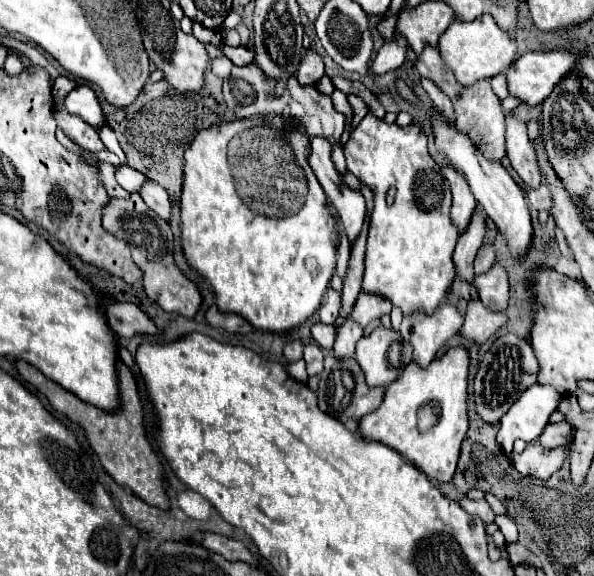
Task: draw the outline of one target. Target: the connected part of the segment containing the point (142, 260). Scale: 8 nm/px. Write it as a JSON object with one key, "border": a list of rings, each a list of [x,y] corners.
{"border":[[[131,192],[129,198],[109,198],[103,208],[103,228],[129,244],[133,262],[143,272],[143,290],[153,302],[157,302],[165,312],[179,312],[187,318],[195,316],[201,304],[201,294],[197,286],[191,284],[191,280],[187,280],[173,262],[173,234],[169,230],[169,224],[163,218],[155,216],[155,212],[145,206],[143,198],[137,192]]]}

